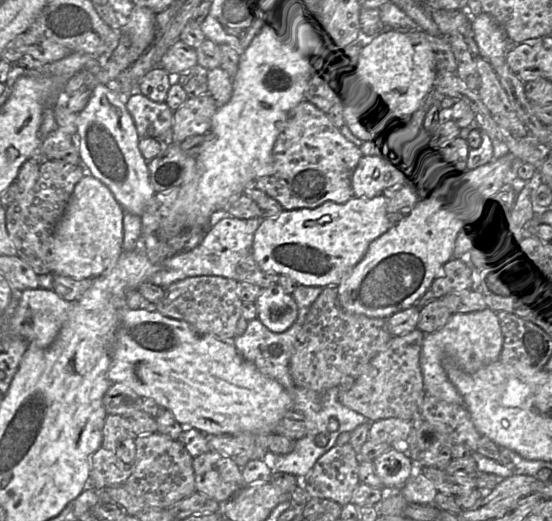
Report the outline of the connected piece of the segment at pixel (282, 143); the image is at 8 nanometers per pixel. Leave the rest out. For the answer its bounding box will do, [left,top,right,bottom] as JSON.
[258,99,365,210]

